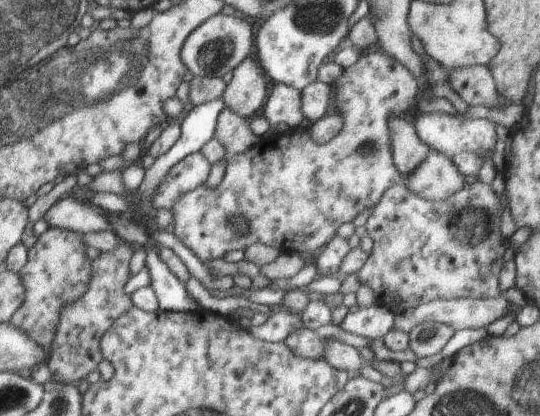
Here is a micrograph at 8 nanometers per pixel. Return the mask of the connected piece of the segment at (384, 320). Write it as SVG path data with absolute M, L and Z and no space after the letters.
M376 304L358 313L348 313L340 325L344 330L365 337L383 338L394 324L395 312Z

